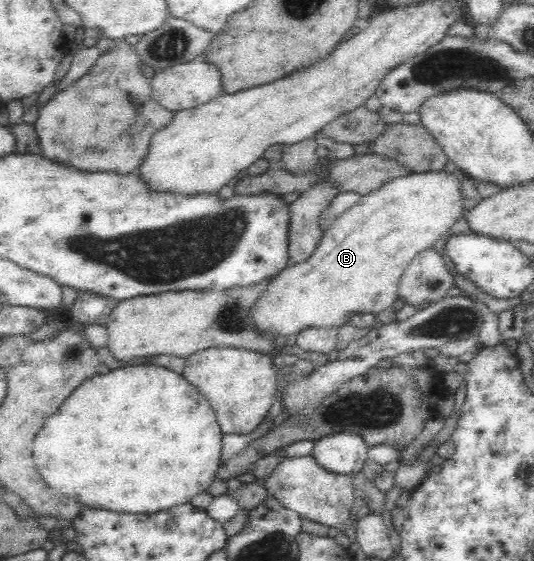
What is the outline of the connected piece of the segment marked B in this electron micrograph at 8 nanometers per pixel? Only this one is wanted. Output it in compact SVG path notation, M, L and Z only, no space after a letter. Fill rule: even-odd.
M443 169L440 171L426 171L422 173L410 173L402 177L396 177L385 183L381 188L371 191L368 195L362 196L361 200L345 211L329 230L325 231L316 250L310 254L310 257L302 263L287 265L282 271L279 271L273 276L269 286L263 291L263 294L257 299L253 309L253 320L255 327L262 333L270 335L296 335L298 331L306 329L306 327L340 327L348 323L348 315L352 313L380 313L384 309L389 309L392 303L396 301L396 291L398 291L398 281L404 273L405 267L416 257L416 255L432 248L438 239L447 237L450 228L463 217L466 211L463 202L463 193L461 190L461 179L453 172L446 172Z

